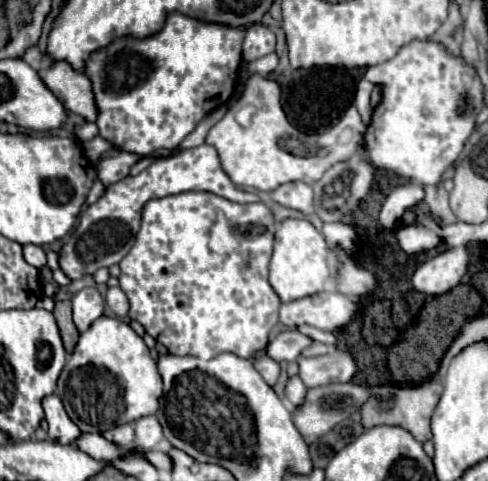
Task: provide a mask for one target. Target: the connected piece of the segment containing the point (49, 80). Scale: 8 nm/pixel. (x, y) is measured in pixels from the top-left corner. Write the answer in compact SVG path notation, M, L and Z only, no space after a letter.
M52 61L52 65L40 69L38 75L66 109L76 115L82 115L86 121L96 121L98 111L94 109L90 81L84 73L76 71L66 61Z

